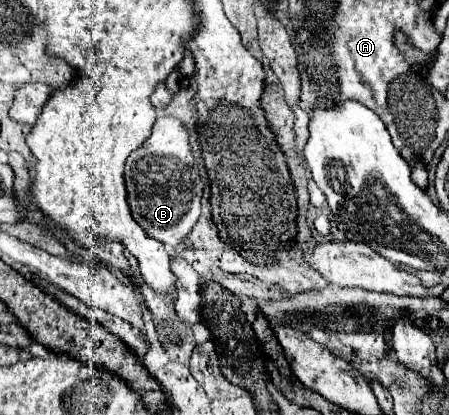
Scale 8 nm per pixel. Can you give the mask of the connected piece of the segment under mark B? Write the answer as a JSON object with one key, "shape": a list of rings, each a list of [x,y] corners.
{"shape":[[[158,117],[152,135],[130,153],[124,169],[128,191],[128,205],[134,221],[154,239],[162,241],[170,251],[178,247],[200,217],[202,177],[200,167],[194,163],[188,145],[188,131],[182,121],[172,117]]]}

